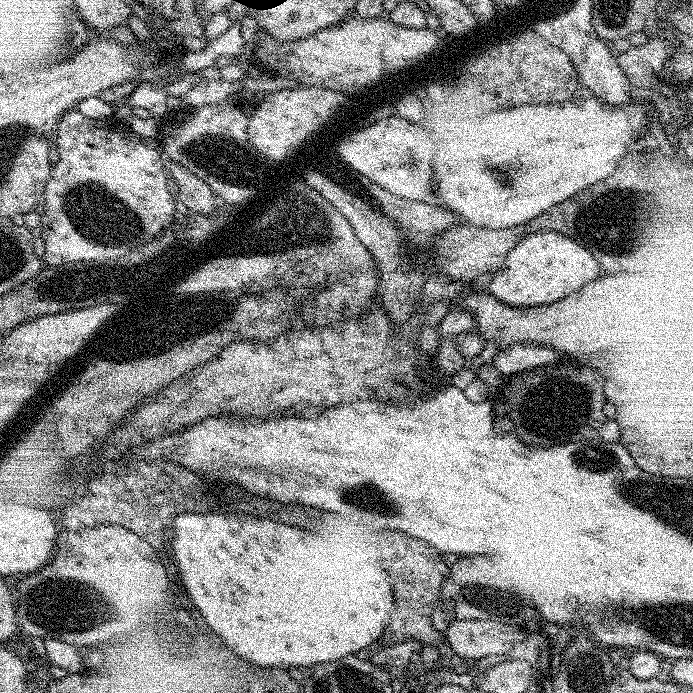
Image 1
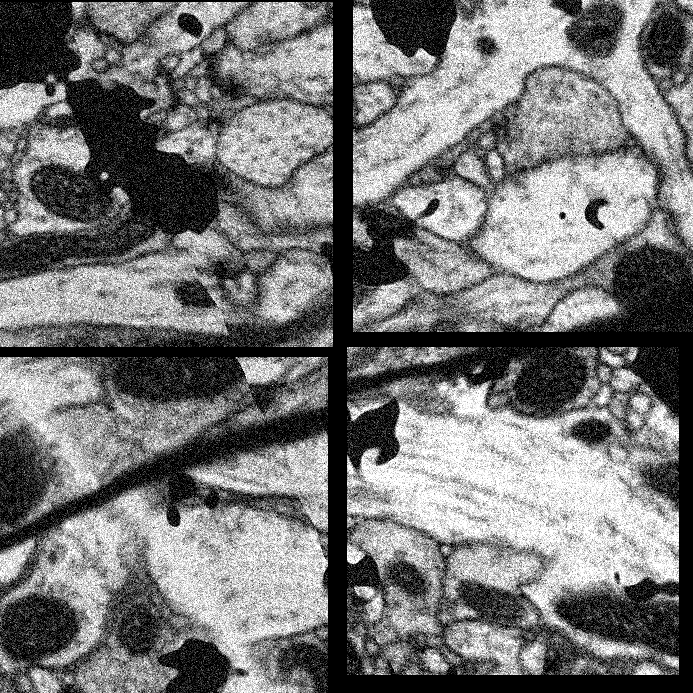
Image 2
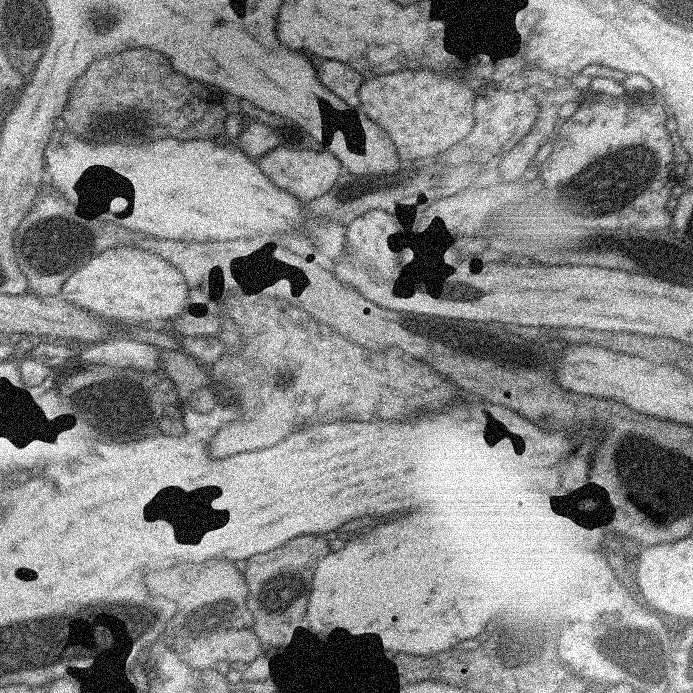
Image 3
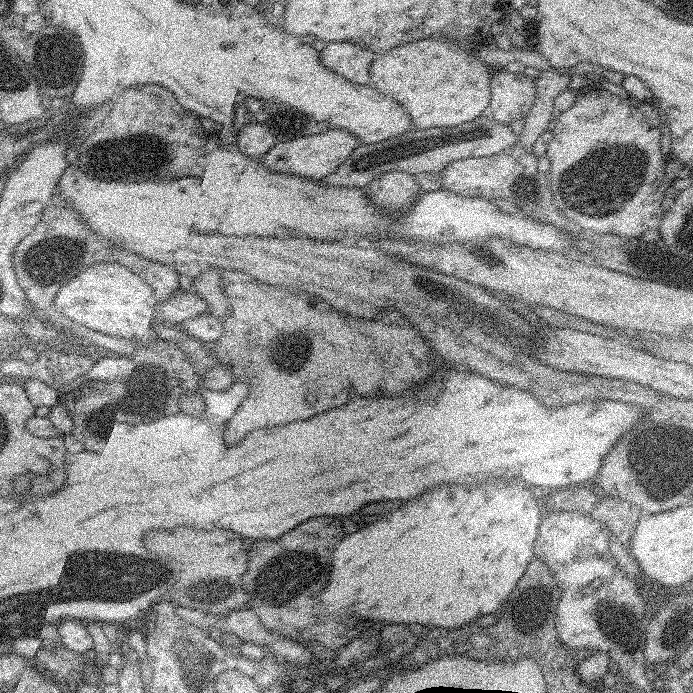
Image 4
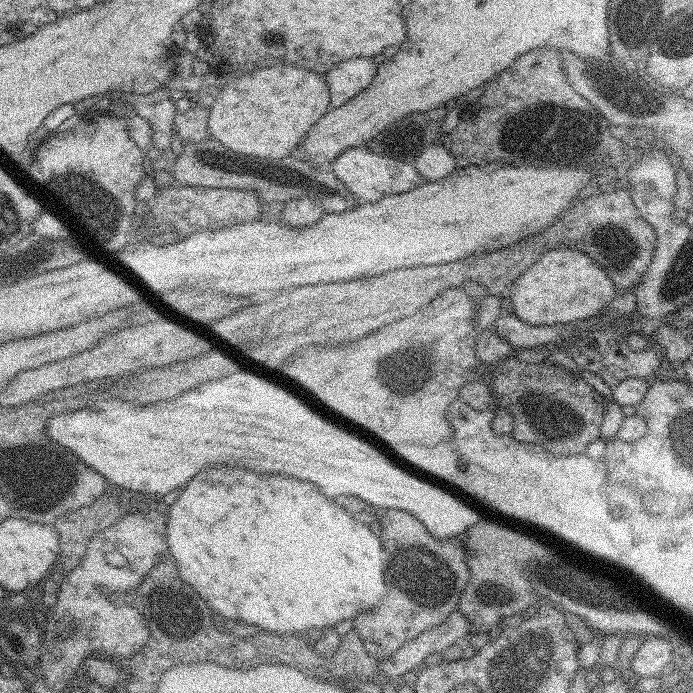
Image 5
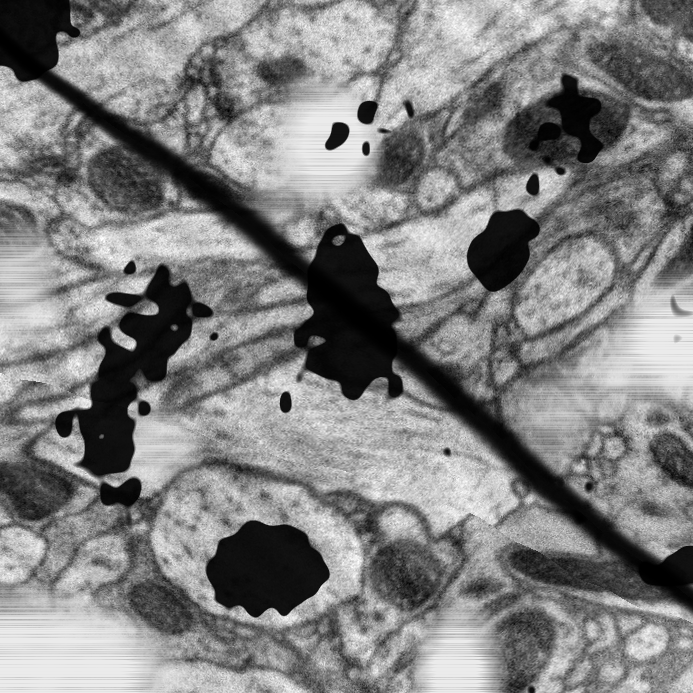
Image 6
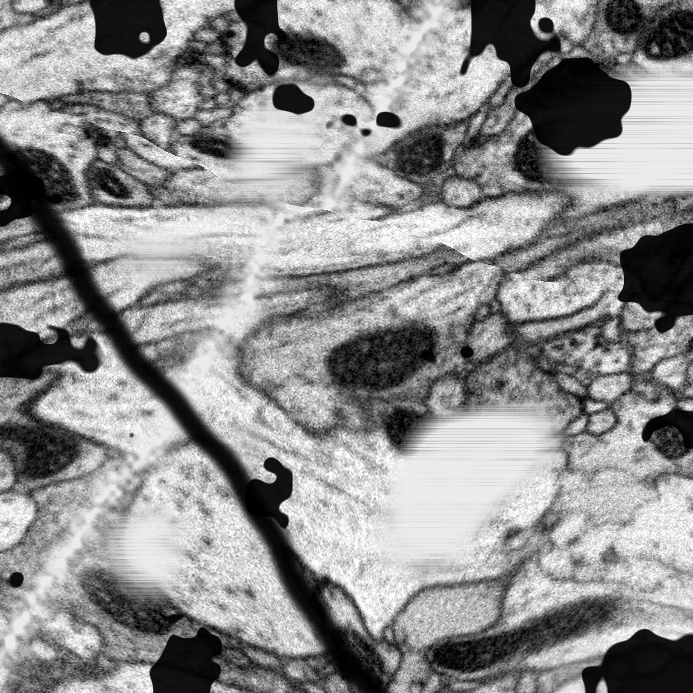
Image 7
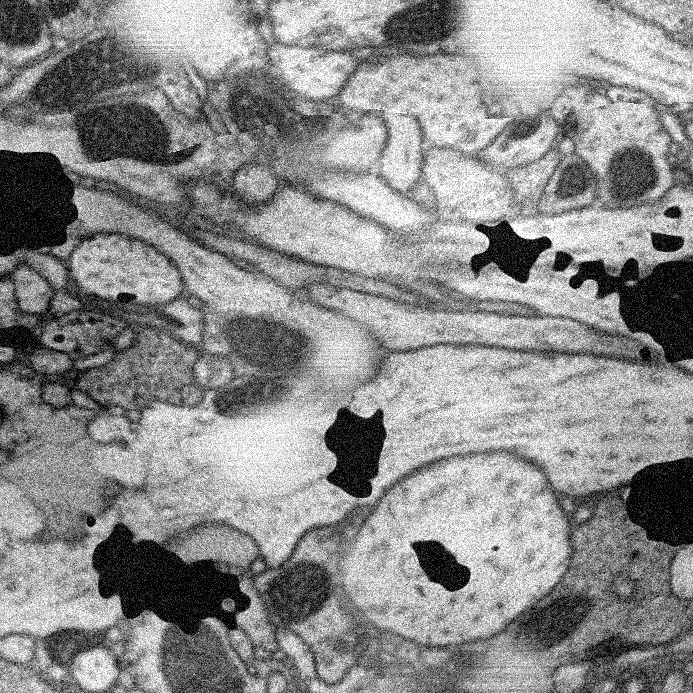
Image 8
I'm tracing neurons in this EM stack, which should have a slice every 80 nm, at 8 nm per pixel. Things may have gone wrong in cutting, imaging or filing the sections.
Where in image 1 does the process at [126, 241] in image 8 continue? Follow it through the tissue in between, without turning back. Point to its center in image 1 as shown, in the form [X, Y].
[548, 266]

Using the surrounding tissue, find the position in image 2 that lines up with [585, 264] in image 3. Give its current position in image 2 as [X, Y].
[87, 262]

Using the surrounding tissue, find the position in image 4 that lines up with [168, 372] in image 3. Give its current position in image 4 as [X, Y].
[182, 356]

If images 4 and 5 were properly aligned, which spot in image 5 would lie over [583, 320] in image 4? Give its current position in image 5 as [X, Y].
[120, 320]

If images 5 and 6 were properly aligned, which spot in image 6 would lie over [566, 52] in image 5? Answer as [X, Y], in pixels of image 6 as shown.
[593, 39]

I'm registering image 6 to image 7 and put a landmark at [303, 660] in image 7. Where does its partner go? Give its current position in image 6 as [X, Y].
[291, 624]

